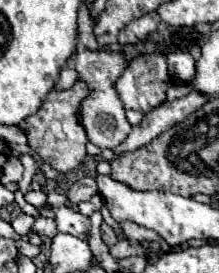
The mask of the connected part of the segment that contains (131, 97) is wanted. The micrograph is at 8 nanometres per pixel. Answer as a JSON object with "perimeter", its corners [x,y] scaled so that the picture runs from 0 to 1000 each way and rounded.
{"perimeter":[[[662,198],[607,212],[534,286],[534,344],[589,403],[680,410],[753,374],[772,322],[753,198]]]}

